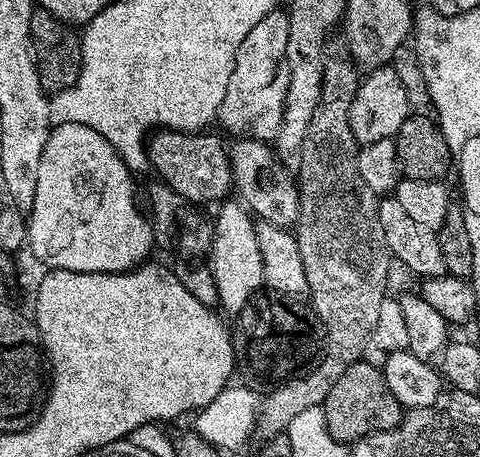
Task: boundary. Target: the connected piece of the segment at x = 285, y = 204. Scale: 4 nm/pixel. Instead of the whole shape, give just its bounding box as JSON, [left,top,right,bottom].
[228,138,300,227]

